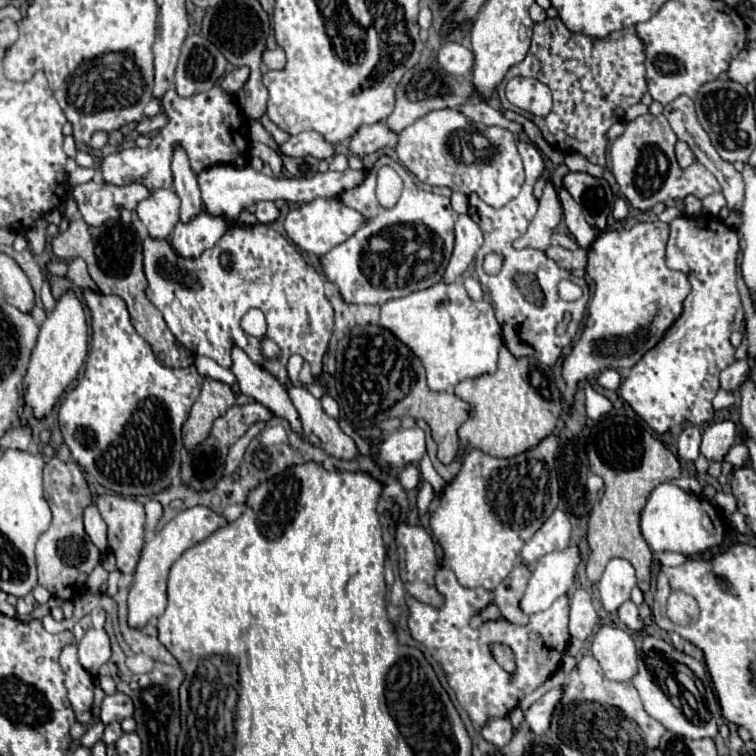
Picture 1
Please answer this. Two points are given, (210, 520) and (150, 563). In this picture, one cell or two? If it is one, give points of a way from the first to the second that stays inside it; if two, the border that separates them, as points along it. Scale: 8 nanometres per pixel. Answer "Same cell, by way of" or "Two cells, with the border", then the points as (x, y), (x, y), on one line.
Same cell, by way of (181, 542)

